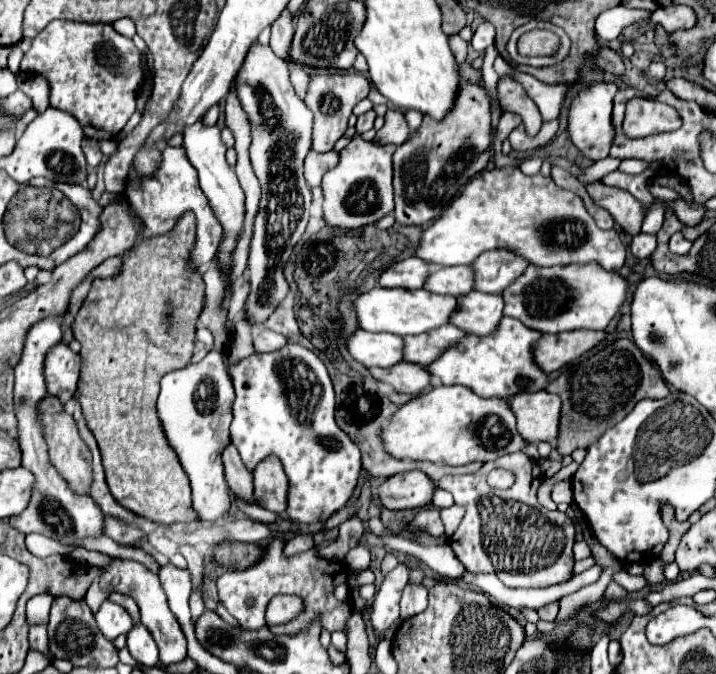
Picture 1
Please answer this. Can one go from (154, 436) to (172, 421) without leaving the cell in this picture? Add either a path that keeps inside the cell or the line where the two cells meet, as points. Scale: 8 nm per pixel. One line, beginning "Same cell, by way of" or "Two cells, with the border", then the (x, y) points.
Two cells, with the border (190, 363), (182, 369), (168, 372), (161, 379), (157, 409), (166, 438), (170, 446), (176, 451), (183, 469), (190, 479), (193, 506)

